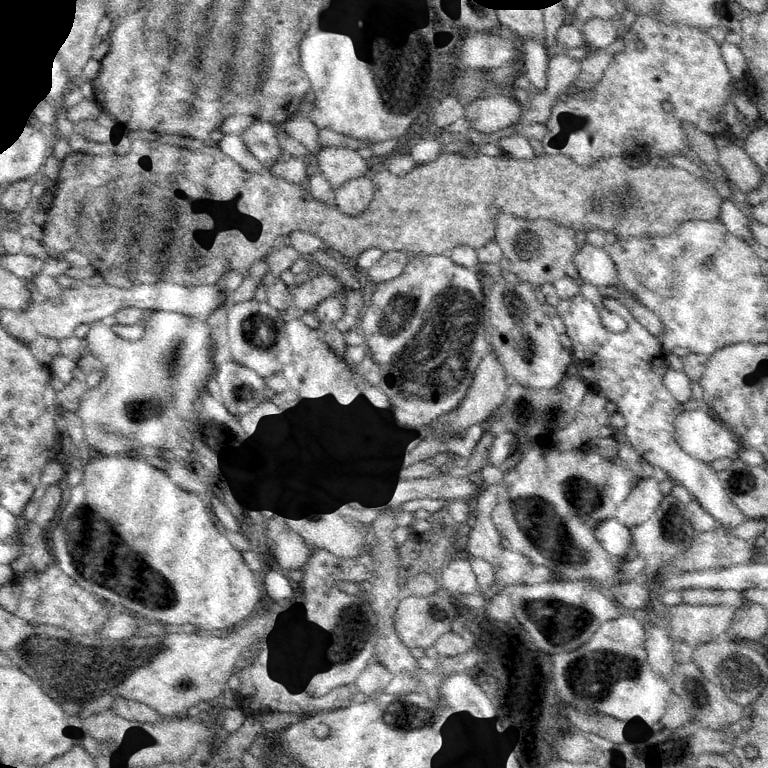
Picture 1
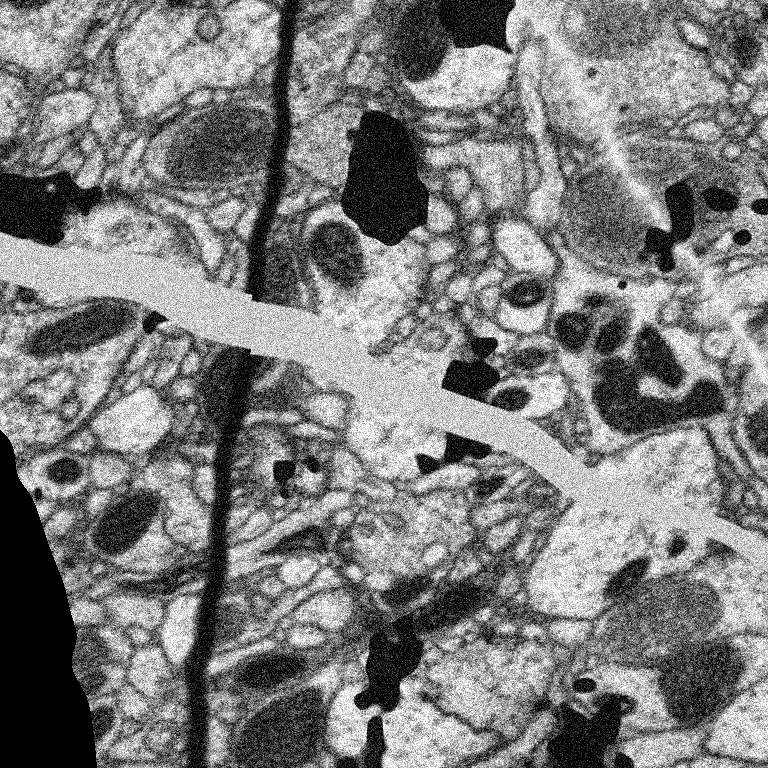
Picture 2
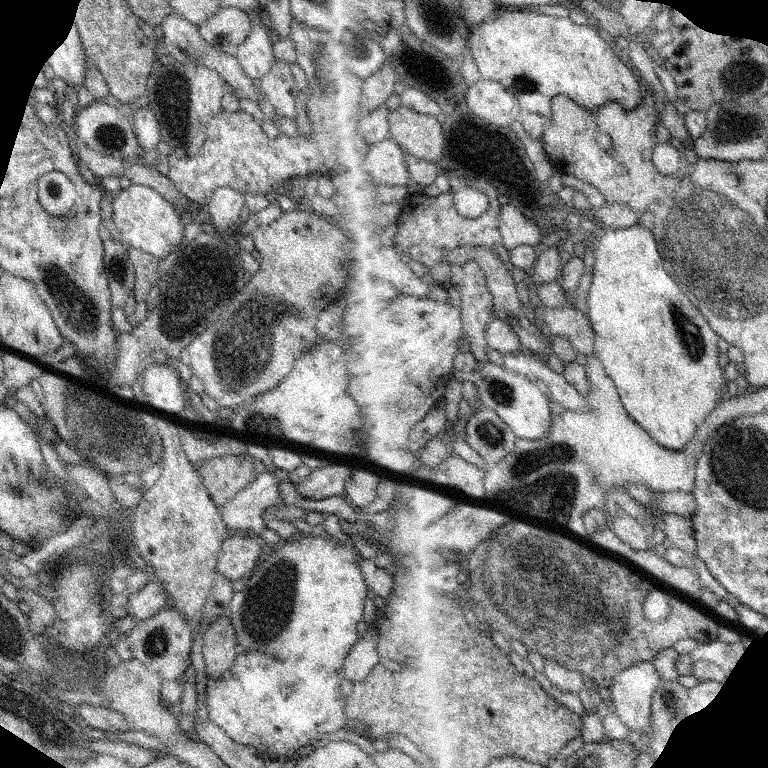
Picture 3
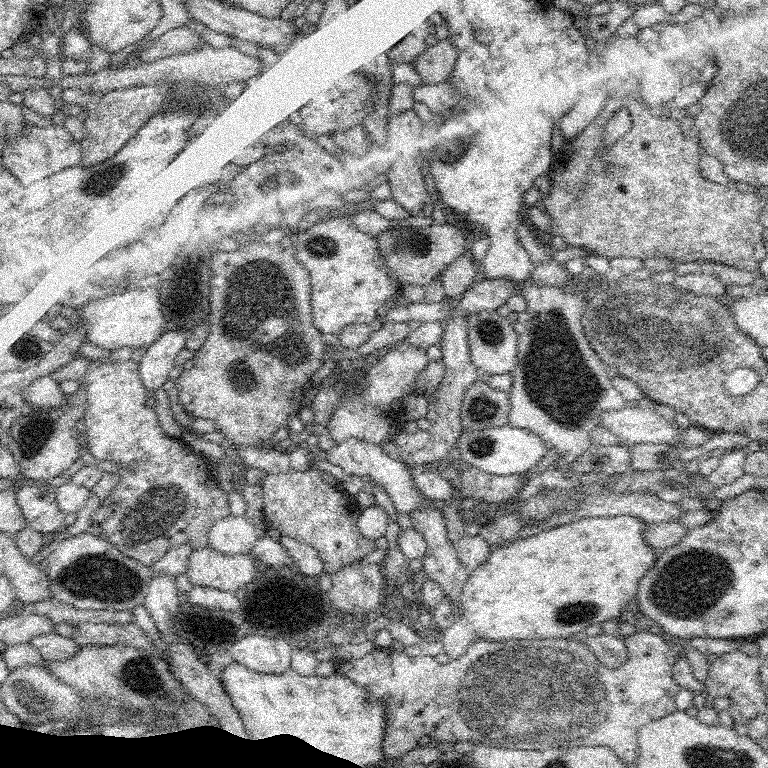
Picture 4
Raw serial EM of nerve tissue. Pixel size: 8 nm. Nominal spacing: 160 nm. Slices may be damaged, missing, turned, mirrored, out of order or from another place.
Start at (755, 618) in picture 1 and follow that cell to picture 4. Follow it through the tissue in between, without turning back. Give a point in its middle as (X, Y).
(0, 512)

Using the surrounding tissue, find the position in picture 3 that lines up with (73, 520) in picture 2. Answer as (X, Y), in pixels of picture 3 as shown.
(124, 106)

